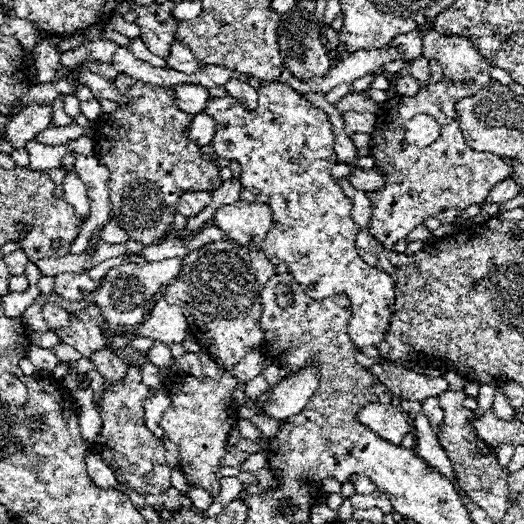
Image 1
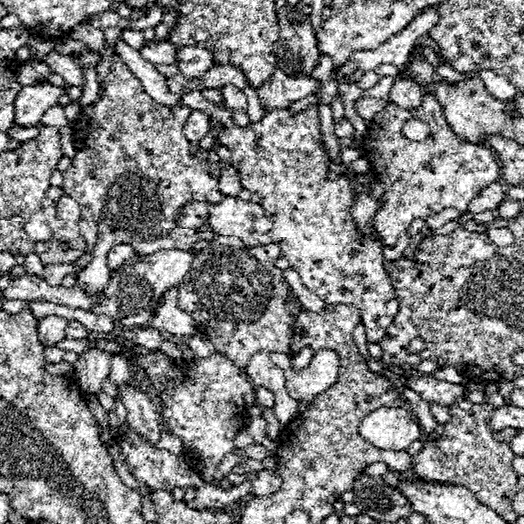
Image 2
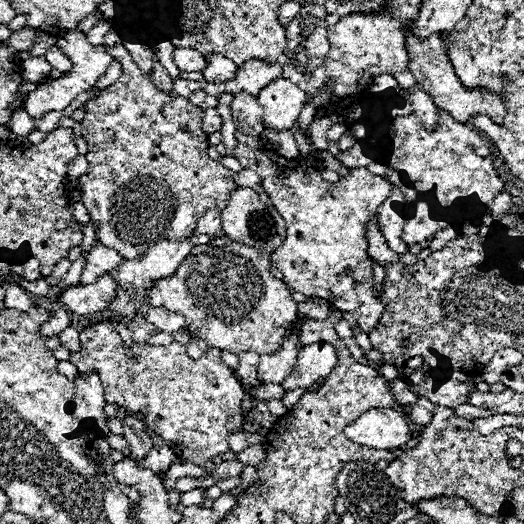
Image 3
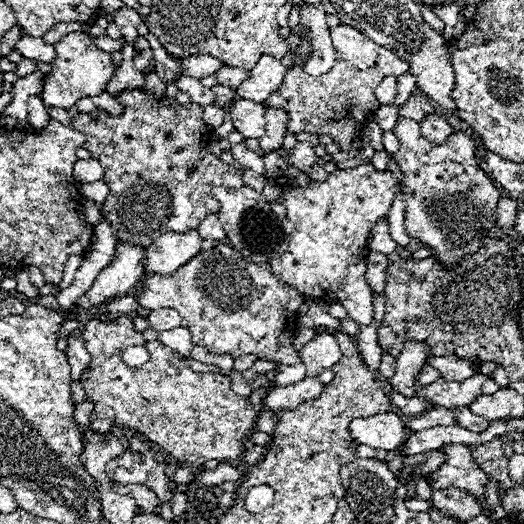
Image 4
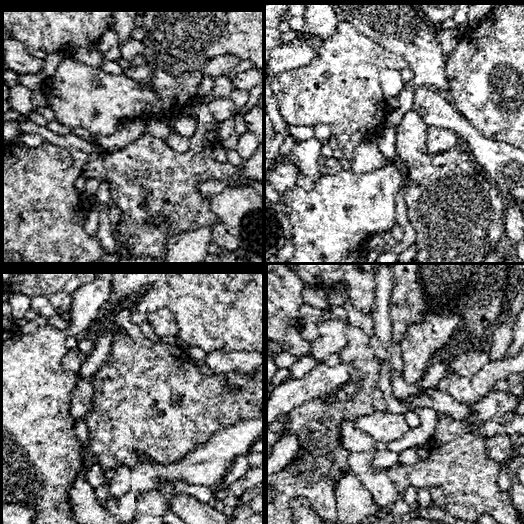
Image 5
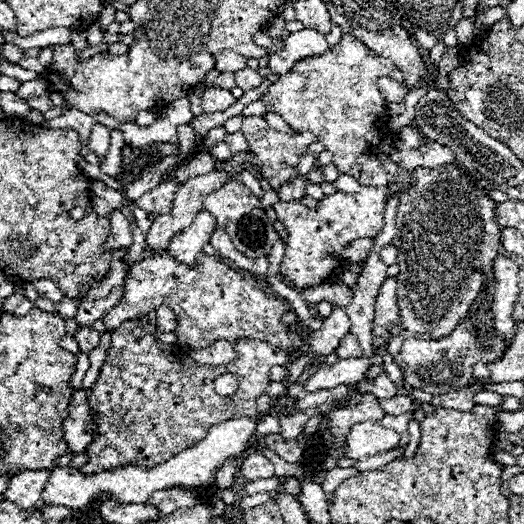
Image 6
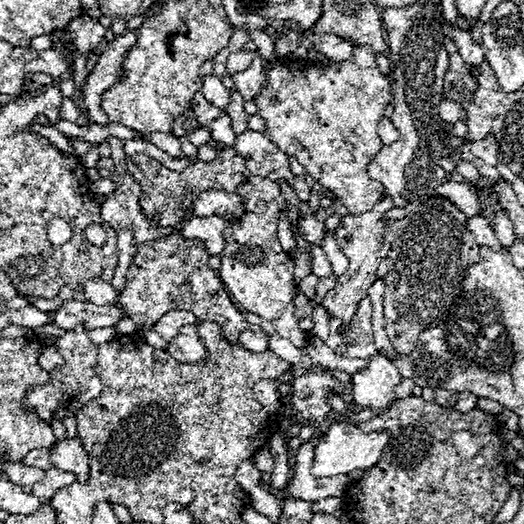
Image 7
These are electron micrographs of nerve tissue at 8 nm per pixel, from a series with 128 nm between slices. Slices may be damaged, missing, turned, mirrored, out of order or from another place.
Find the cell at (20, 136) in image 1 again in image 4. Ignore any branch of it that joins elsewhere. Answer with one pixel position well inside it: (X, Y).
(82, 71)

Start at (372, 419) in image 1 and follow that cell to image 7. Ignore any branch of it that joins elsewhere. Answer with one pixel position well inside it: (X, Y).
(346, 448)

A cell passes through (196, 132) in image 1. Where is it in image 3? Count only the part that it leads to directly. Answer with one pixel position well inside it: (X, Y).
(211, 122)

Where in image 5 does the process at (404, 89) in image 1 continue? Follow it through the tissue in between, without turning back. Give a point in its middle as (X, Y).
(439, 140)

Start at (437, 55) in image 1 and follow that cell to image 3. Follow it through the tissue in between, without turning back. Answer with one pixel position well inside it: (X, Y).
(448, 177)

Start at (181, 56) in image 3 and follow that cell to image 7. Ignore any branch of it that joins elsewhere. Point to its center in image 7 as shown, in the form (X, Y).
(237, 62)

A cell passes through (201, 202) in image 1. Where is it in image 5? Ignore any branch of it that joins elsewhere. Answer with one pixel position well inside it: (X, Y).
(221, 236)

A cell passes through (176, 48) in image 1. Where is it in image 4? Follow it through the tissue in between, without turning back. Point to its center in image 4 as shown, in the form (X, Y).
(229, 77)

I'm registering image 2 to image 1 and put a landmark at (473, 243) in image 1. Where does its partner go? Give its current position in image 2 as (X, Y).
(463, 242)

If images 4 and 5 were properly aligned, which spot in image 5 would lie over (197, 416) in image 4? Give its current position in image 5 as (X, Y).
(201, 417)

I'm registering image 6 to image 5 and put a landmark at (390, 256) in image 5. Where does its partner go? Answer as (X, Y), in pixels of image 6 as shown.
(386, 261)

